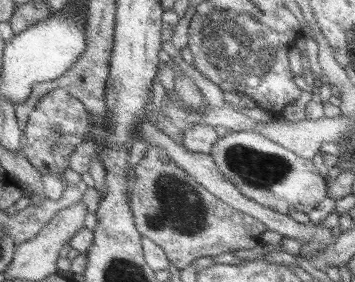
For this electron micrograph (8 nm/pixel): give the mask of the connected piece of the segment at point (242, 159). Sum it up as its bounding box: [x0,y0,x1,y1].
[209,131,327,215]

